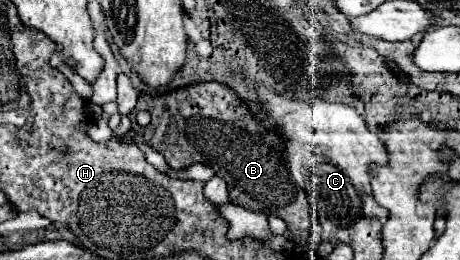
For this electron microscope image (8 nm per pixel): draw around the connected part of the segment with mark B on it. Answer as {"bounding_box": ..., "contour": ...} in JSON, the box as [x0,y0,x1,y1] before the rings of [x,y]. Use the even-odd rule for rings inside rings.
{"bounding_box":[128,82,314,230],"contour":[[[200,82],[158,96],[142,92],[128,118],[136,132],[132,142],[146,142],[162,152],[170,168],[184,170],[194,162],[206,164],[228,184],[230,202],[266,216],[278,216],[288,224],[288,230],[306,230],[314,226],[306,192],[294,186],[286,168],[282,138],[254,120],[238,100],[238,94],[230,88],[218,82]],[[142,110],[152,118],[148,126],[136,122],[136,114]]]}

